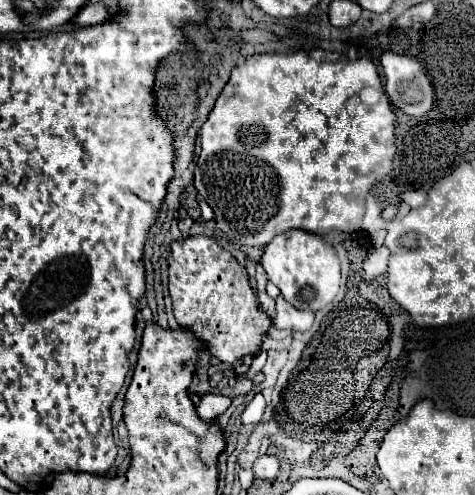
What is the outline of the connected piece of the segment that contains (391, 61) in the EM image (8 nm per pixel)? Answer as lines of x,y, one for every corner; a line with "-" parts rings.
385,52
381,56
385,92
391,104
409,116
423,116
433,106
433,86
423,66
405,54

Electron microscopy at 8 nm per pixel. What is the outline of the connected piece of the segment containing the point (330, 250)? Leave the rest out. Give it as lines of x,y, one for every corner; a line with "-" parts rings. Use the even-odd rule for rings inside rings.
287,230
281,236
275,236
269,246
265,246
265,254
261,264
273,284
279,286
281,294
289,304
301,310
321,310
339,292
339,258
331,244
323,240
323,236
303,230

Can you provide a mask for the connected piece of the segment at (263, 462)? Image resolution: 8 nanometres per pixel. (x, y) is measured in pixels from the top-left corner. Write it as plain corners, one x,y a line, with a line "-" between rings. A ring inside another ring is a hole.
261,456
253,464
255,478
275,478
279,472
279,458
275,456

